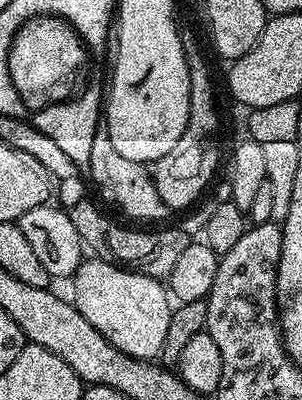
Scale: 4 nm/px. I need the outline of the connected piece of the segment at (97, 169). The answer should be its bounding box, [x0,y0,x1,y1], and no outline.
[89,122,169,222]

